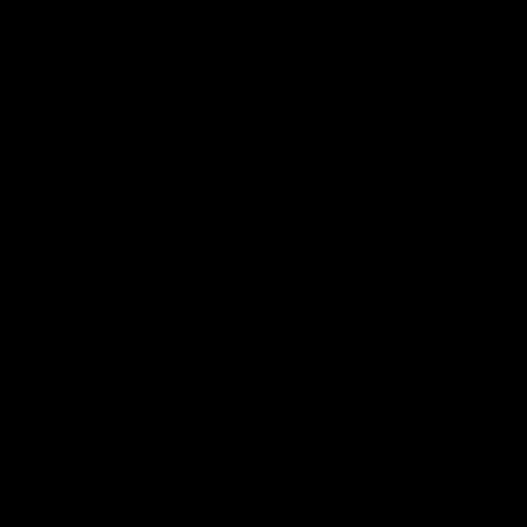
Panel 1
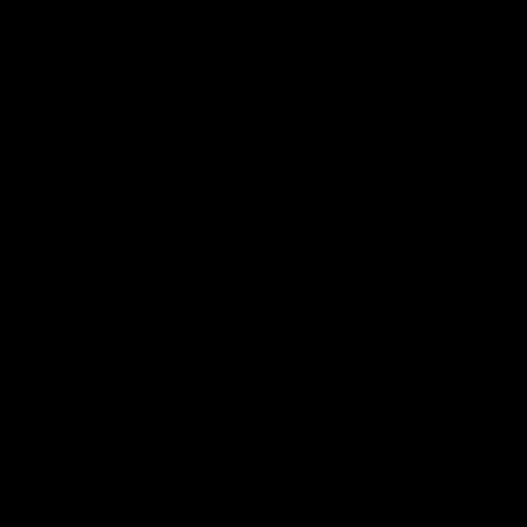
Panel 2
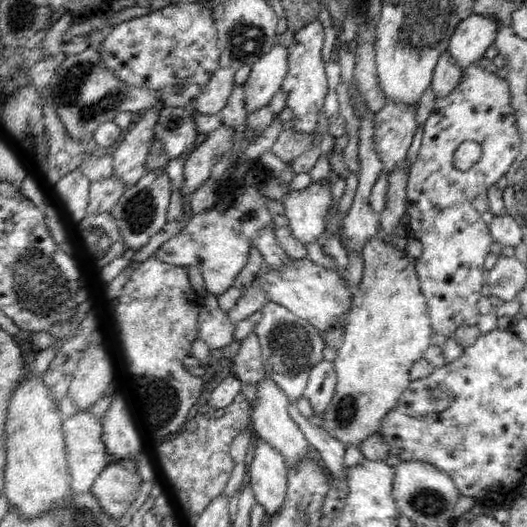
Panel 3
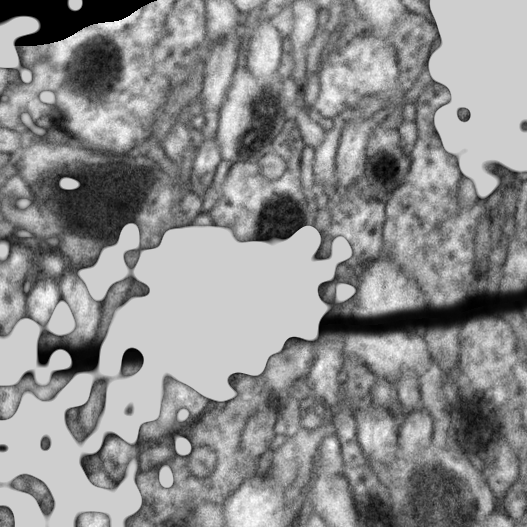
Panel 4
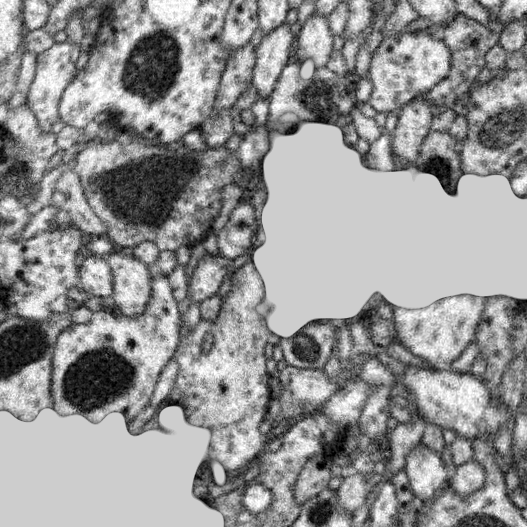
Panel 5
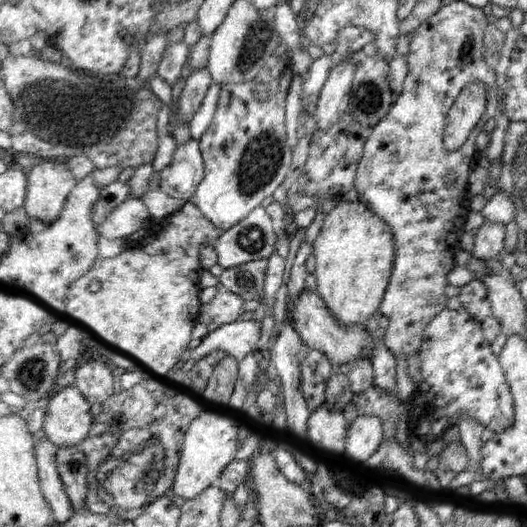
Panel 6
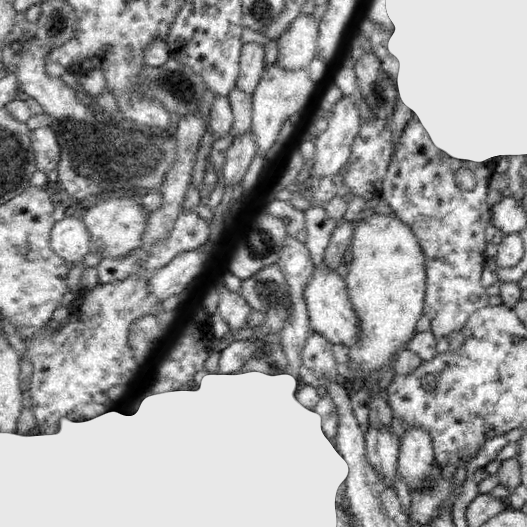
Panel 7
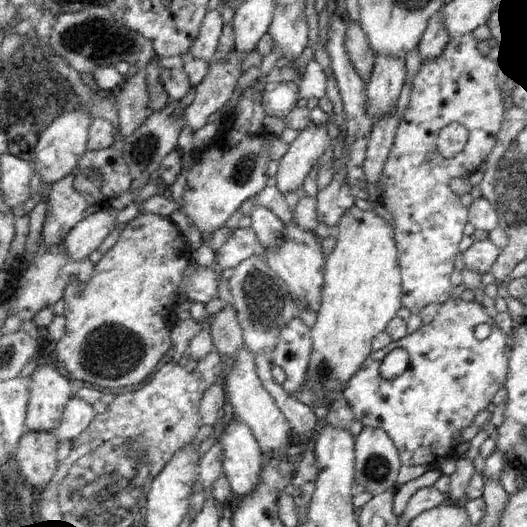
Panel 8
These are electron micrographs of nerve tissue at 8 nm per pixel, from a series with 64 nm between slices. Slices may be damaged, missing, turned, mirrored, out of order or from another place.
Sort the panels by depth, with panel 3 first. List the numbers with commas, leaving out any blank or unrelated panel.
3, 8, 7, 6, 4, 5

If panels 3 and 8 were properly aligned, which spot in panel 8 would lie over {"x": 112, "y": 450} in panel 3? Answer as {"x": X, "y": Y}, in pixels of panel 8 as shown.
{"x": 32, "y": 415}

